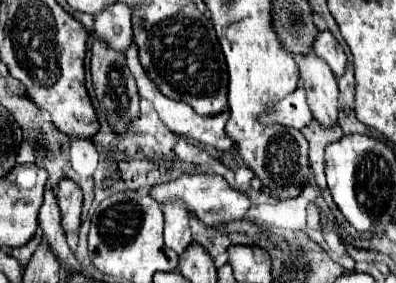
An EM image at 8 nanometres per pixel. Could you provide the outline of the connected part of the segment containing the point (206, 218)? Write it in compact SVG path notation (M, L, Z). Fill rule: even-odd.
M184 174L178 180L166 182L166 184L158 184L150 190L150 196L154 200L158 200L160 204L164 204L166 200L174 200L180 198L186 202L186 206L190 210L194 210L194 214L204 222L204 224L220 224L220 222L230 222L230 220L242 220L244 214L250 208L250 198L246 192L240 192L236 188L232 188L222 176L218 174Z

